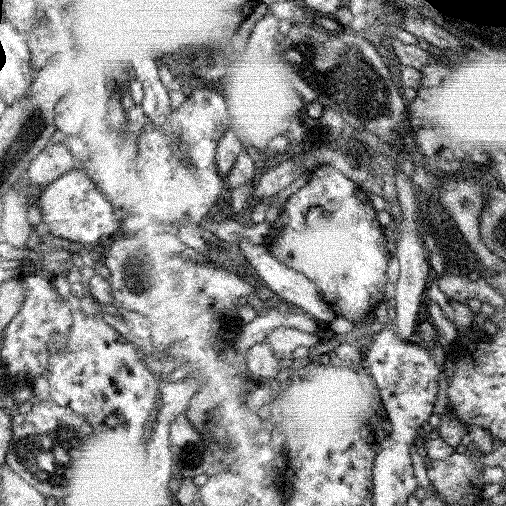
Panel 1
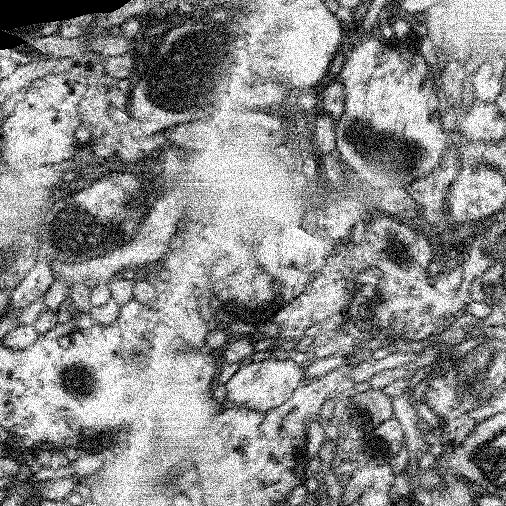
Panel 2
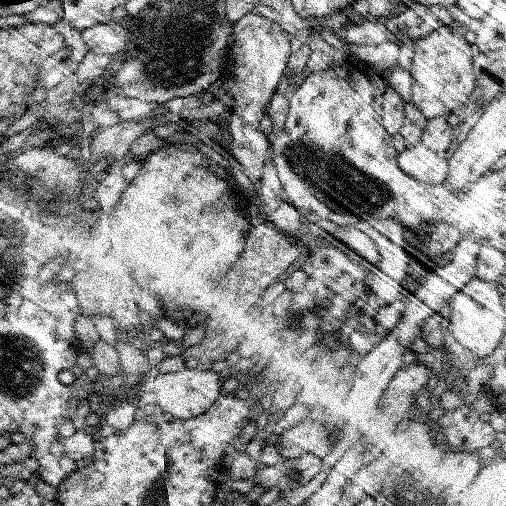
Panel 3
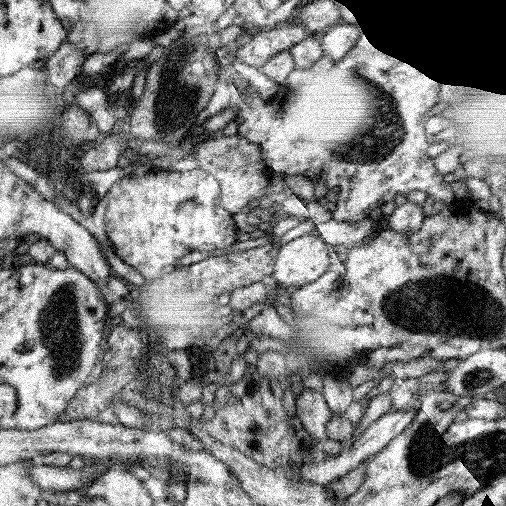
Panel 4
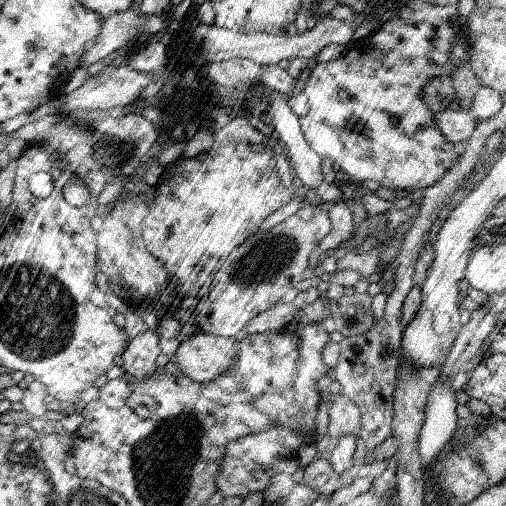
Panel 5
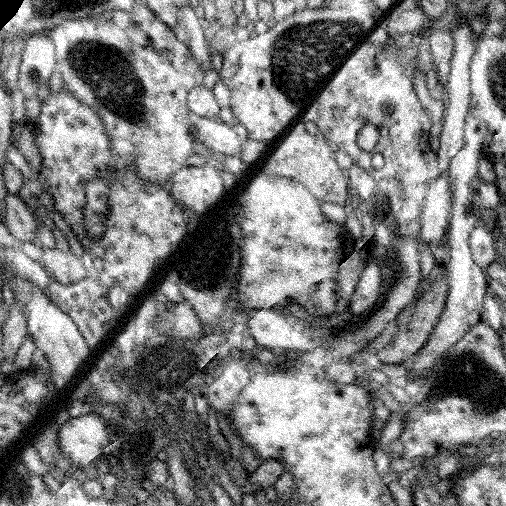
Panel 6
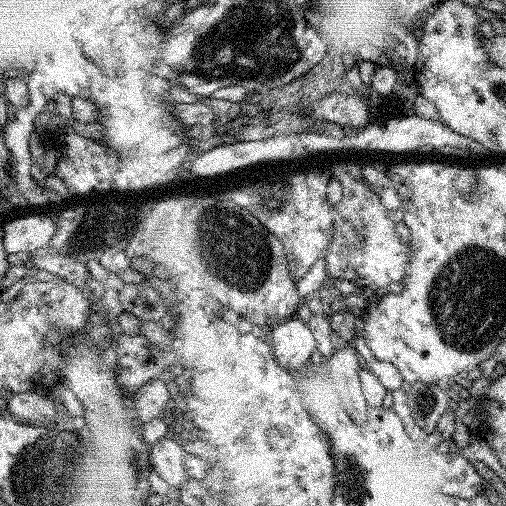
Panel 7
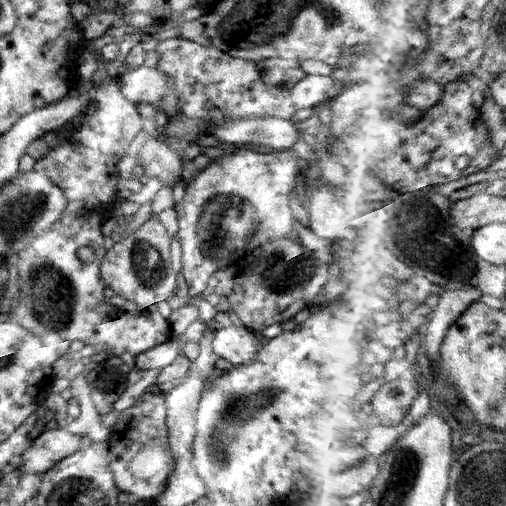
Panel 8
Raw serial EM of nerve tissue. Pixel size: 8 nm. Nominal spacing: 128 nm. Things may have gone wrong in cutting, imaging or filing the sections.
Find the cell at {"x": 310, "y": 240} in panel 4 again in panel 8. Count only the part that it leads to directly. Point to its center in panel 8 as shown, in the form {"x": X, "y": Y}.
{"x": 237, "y": 346}

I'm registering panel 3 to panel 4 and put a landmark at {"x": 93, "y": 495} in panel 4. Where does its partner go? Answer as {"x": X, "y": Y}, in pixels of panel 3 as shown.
{"x": 479, "y": 294}

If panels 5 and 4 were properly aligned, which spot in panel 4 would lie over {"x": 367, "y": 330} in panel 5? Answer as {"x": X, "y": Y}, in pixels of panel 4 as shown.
{"x": 239, "y": 415}

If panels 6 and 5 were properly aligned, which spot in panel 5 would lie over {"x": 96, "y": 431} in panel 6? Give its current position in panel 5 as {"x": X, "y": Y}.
{"x": 473, "y": 264}

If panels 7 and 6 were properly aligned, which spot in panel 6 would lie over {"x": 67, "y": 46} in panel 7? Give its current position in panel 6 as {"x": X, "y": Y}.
{"x": 328, "y": 503}

